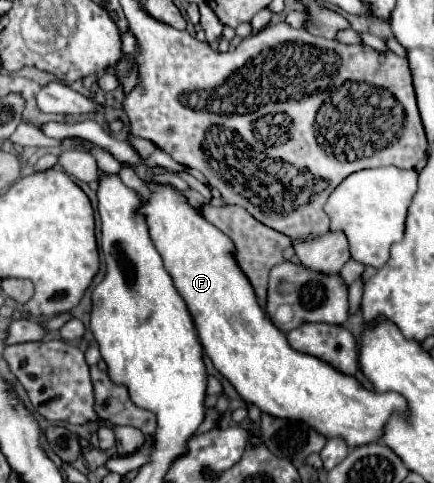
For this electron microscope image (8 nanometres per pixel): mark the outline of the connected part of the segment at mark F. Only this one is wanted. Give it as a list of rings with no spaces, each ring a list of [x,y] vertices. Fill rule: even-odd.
[[[146,181],[146,187],[150,199],[142,201],[138,213],[146,219],[150,239],[162,255],[176,291],[186,301],[206,355],[246,403],[274,417],[304,421],[326,439],[342,437],[348,447],[380,439],[388,417],[394,411],[406,413],[402,395],[364,389],[354,377],[342,375],[312,355],[294,351],[286,335],[258,305],[248,277],[236,265],[232,239],[208,223],[172,185]]]

